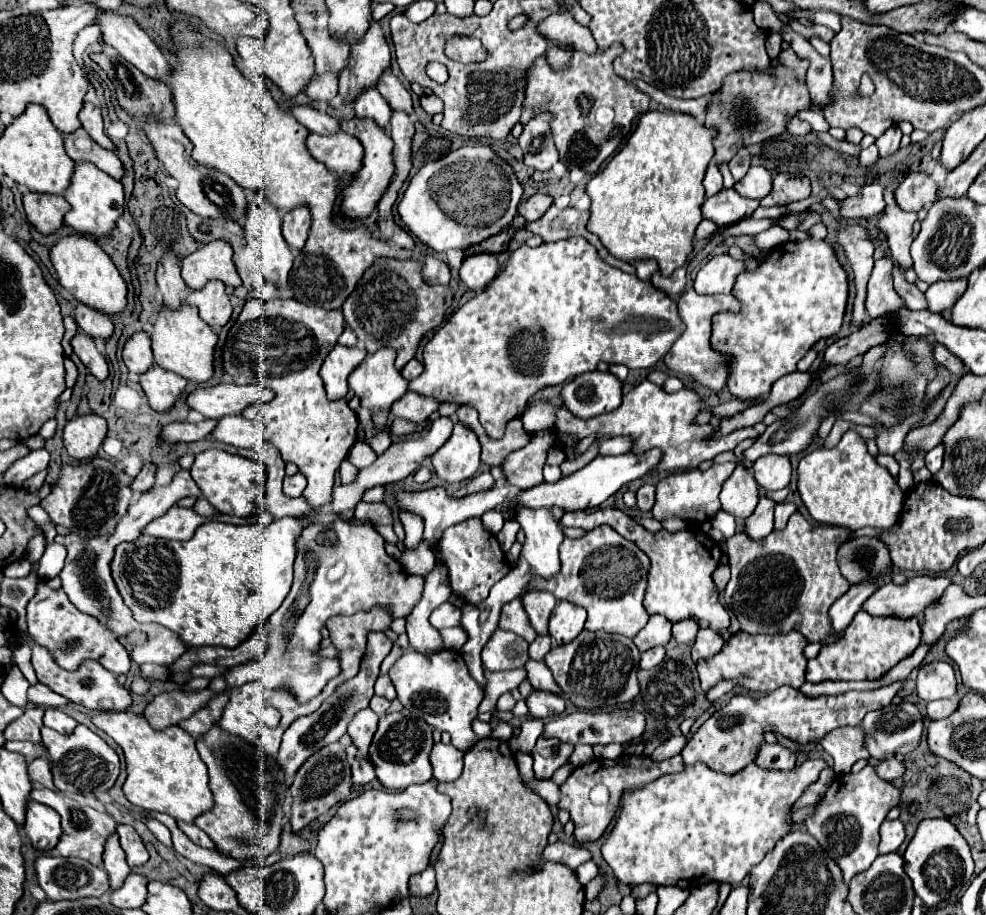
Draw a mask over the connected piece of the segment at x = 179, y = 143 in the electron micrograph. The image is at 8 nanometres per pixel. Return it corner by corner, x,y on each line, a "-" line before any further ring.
149,119
145,123
145,131
147,131
147,137
151,139
151,143
155,147
157,159
163,163
167,173
179,183
177,199
187,209
191,209
199,217
209,217
209,219
219,219
219,221
241,223
245,219
245,213
247,213
245,191
235,181
231,181
227,175
223,175
219,171
213,171
213,169
207,169
207,167
199,165
197,161
193,161
193,157
191,157
193,145
185,137
185,133
179,129
179,125
159,123
159,121

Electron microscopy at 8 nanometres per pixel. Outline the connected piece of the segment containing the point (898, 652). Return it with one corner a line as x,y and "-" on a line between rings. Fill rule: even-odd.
859,611
853,625
847,627
841,641
825,645
815,659
807,663
807,669
825,669
825,681
863,681
879,679
899,661
909,657
921,643
921,627
917,619
897,619
897,617
873,617
867,611

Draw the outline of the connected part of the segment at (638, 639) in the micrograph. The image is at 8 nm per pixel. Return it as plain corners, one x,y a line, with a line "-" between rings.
653,615
649,623
633,637
633,643
643,653
657,645
667,645
669,639
671,639
671,623
661,615

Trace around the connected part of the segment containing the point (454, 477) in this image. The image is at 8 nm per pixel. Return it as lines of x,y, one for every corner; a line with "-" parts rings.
455,423
449,441
431,455
433,471
441,481
461,483
479,469
479,453
481,447
475,433
469,427

